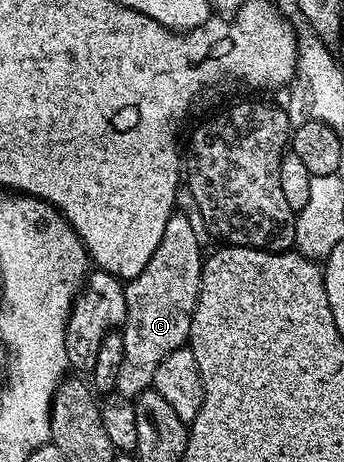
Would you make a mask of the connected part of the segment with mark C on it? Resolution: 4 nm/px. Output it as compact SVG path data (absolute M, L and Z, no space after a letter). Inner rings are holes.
M180 214L172 215L162 230L158 250L134 279L124 284L126 318L122 325L124 349L122 367L115 391L121 396L135 398L152 388L154 370L166 354L185 347L190 334L190 322L200 293L200 236L196 228Z

